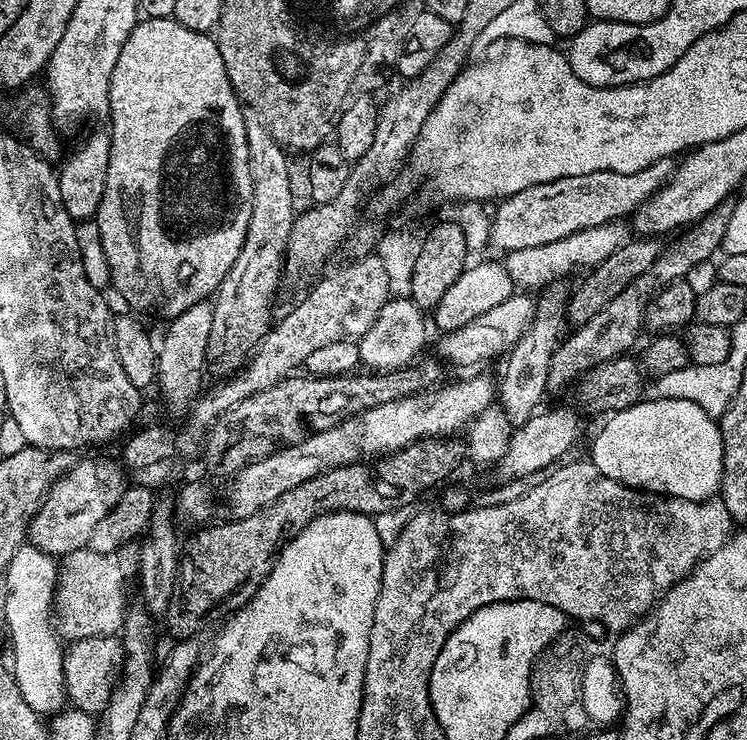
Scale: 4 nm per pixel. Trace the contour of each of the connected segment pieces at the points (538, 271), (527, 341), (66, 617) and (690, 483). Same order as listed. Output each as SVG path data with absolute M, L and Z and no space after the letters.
M613 222L604 225L596 225L593 228L582 229L576 233L570 234L568 237L562 238L560 241L549 242L544 246L533 246L530 249L514 250L507 253L503 257L502 263L504 268L510 274L513 285L522 287L524 290L532 290L528 288L536 288L539 284L546 284L550 280L556 280L562 276L568 276L571 272L576 272L579 268L583 270L591 270L596 268L605 260L610 258L610 254L614 254L614 250L618 250L626 243L626 235L624 236L623 223Z
M556 296L539 297L536 300L536 313L532 319L532 325L528 327L527 332L522 334L522 338L518 338L516 345L506 353L506 359L503 361L505 362L504 373L500 376L500 384L498 380L498 404L509 425L519 426L526 423L541 407L540 399L543 398L544 392L549 391L550 358L560 345L565 328L565 301L559 300Z
M135 543L123 544L110 554L98 554L93 548L79 548L59 561L56 592L52 602L51 622L56 635L64 642L99 636L116 636L123 629L124 613L130 607L128 583L137 579L140 571L140 549Z
M641 399L626 410L611 413L605 420L608 421L597 430L596 437L592 440L590 459L594 466L598 466L598 470L602 470L602 474L606 474L606 478L614 478L614 482L624 484L628 488L635 488L641 492L655 492L662 496L673 496L683 500L710 500L719 493L720 483L722 482L722 466L724 465L722 436L719 423L710 414L706 414L706 410L702 410L702 406L694 406L694 402L686 402L685 400Z

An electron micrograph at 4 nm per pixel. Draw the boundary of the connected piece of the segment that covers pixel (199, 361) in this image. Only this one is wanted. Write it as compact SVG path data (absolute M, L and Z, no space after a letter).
M202 302L183 311L172 321L157 351L157 379L156 384L160 394L172 412L183 413L194 404L201 393L202 368L207 363L207 352L210 330L213 328L212 307Z

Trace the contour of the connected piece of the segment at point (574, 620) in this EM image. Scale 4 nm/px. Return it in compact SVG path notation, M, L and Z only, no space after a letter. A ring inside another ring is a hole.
M566 608L560 609L560 616L563 621L559 631L543 648L533 653L532 660L528 663L528 696L524 697L526 712L531 711L536 703L544 704L554 718L563 716L564 708L570 700L577 711L584 713L584 686L590 668L586 658L595 656L597 660L604 660L606 664L613 663L614 646L619 636L626 632L623 628L612 628L611 625L605 624L600 617L577 616L574 612L568 612ZM590 634L594 634L595 638L588 636Z

